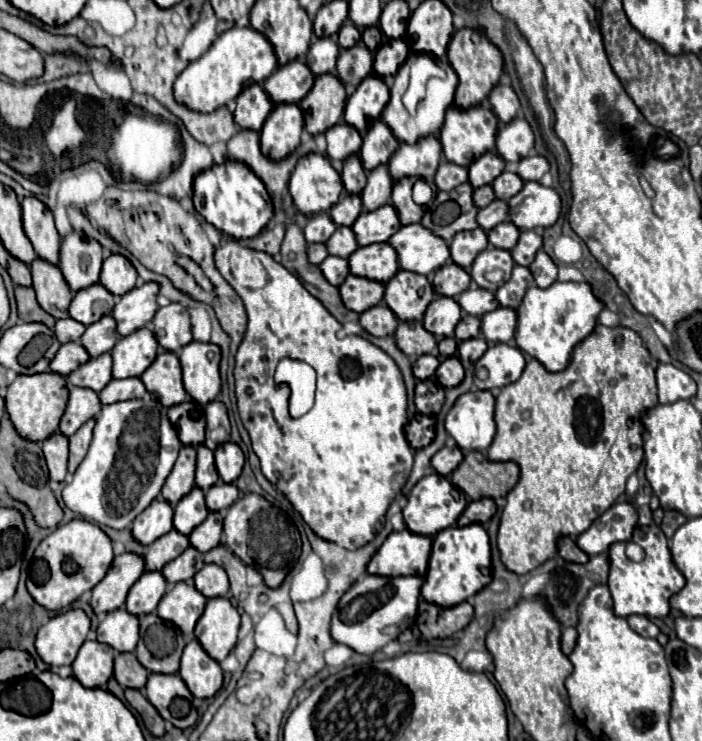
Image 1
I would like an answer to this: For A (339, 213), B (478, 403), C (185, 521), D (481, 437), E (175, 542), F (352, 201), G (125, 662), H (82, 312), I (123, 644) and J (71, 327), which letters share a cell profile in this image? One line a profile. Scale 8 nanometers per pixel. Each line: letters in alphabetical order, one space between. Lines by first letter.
A F
B D
C
E
G
H
I
J

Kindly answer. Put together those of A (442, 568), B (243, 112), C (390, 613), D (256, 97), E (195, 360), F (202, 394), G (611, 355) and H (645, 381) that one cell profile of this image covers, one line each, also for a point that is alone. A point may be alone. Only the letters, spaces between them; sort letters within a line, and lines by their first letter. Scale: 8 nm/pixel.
A
B D
C
E F
G H

